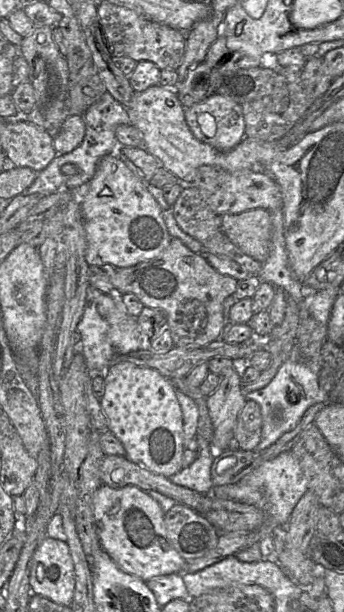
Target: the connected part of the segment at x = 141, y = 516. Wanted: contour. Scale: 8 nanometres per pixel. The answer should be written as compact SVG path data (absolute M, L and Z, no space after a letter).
M101 485L93 499L93 511L97 534L102 548L124 572L145 582L157 576L182 574L184 572L186 560L174 549L166 536L164 525L165 513L158 502L147 492L137 486L113 488L107 485Z

